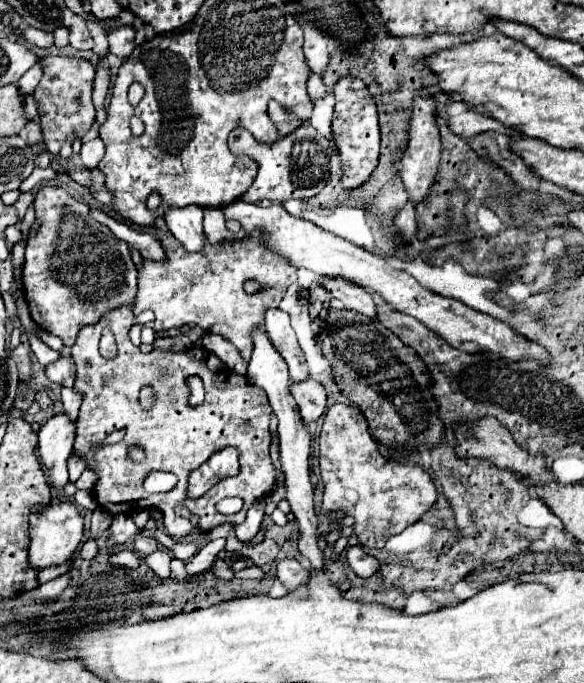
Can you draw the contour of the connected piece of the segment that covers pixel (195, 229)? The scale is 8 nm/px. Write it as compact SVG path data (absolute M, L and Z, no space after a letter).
M169 206L165 210L165 222L169 232L183 244L187 252L201 252L205 244L205 234L203 234L203 208L193 206L193 208L179 208L179 206Z

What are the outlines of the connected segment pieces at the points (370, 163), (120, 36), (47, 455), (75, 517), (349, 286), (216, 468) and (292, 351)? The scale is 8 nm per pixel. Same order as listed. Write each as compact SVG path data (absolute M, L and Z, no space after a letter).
M341 78L335 86L335 118L333 118L333 136L343 158L343 188L355 188L363 184L379 162L379 122L377 108L367 90L367 86L357 78Z
M131 26L111 28L111 30L107 30L107 38L109 38L109 52L115 54L123 62L125 62L125 58L129 58L129 54L137 46L135 44L135 30Z
M59 412L51 416L39 430L39 456L43 466L49 472L49 478L57 492L69 482L67 476L67 458L73 452L75 442L75 422L65 414Z
M53 496L49 504L43 504L37 512L29 514L29 532L31 532L31 548L29 562L35 570L43 570L49 566L59 566L73 556L83 538L83 516L77 506Z
M321 278L321 286L333 298L341 300L345 308L361 312L369 318L375 318L375 302L365 288L361 288L353 282L345 282L345 278Z
M225 448L217 454L213 454L203 466L191 472L189 476L189 498L199 498L205 494L213 484L217 484L223 478L235 476L239 472L239 460L235 448Z
M275 308L267 310L267 314L265 314L265 332L267 332L271 344L281 354L281 358L287 362L291 380L293 382L307 380L305 354L297 344L295 332L289 324L289 314L285 314L281 310L275 310Z

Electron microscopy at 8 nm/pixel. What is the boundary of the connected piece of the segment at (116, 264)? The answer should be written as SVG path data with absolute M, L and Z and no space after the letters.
M45 186L35 196L37 218L29 230L23 264L23 288L25 300L35 324L63 340L65 346L73 346L81 326L95 324L109 308L133 302L137 292L137 268L131 260L129 246L111 234L107 226L93 220L89 206L73 198L67 190L57 186Z

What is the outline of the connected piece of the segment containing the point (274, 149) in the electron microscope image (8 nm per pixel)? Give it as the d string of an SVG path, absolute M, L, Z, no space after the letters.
M303 122L297 130L283 136L277 142L257 142L253 134L247 130L233 130L229 136L229 148L235 154L247 154L257 162L257 176L251 188L241 196L243 202L259 202L269 198L273 202L285 202L289 198L313 198L317 196L327 180L329 180L329 156L331 156L331 142L321 136L311 124Z

